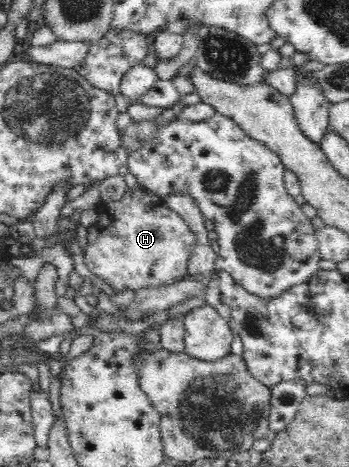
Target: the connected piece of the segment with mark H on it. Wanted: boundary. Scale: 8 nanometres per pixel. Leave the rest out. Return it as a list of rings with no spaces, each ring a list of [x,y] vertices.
[[[138,186],[136,190],[126,188],[122,200],[100,202],[95,206],[98,220],[88,226],[86,248],[83,251],[84,262],[90,272],[102,278],[114,292],[138,292],[145,288],[170,286],[186,277],[189,256],[193,251],[195,236],[189,224],[166,201],[147,188]]]

